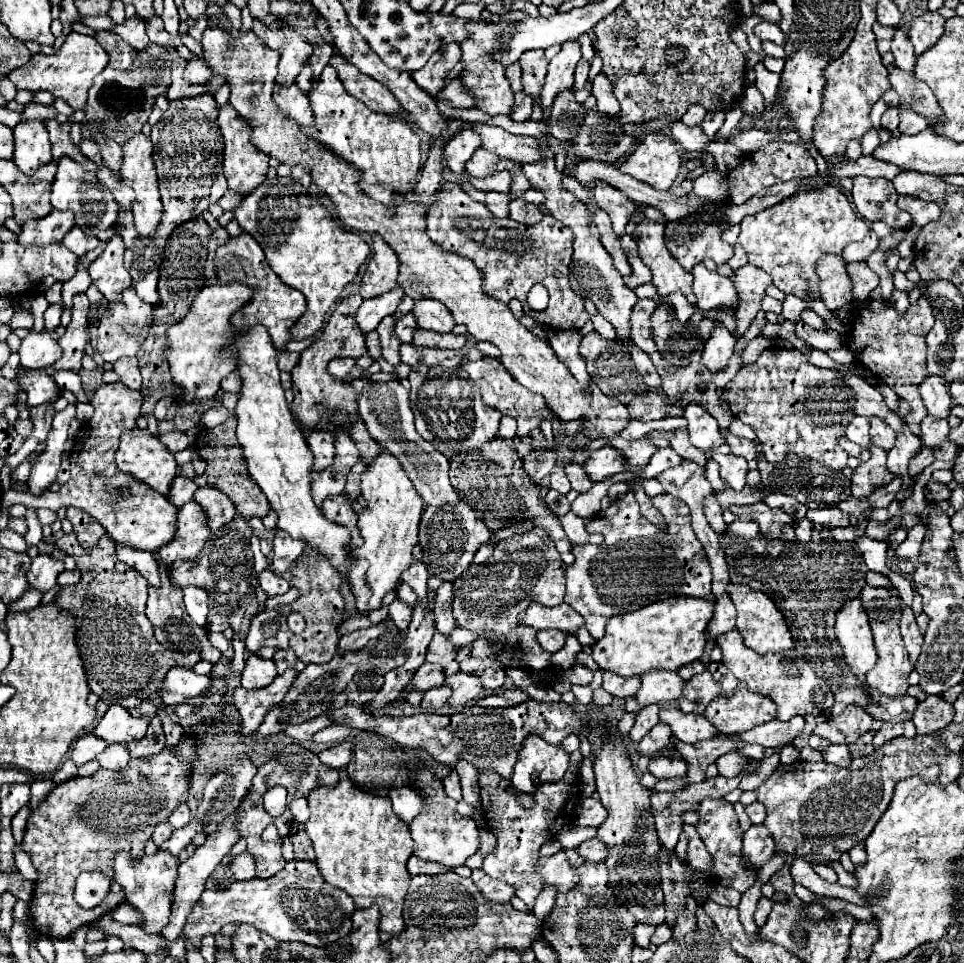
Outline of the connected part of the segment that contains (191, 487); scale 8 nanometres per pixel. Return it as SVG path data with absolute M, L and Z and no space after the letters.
M177 476L173 480L173 486L171 486L171 494L169 494L169 500L179 508L183 504L187 504L189 500L193 500L193 494L197 490L197 484L191 480L191 478L185 478L185 476Z

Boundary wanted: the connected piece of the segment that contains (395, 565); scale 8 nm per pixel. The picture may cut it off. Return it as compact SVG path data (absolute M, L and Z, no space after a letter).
M383 448L375 460L367 462L365 474L361 476L361 488L363 488L365 500L371 504L371 510L363 510L359 514L357 526L361 530L365 544L361 548L355 548L353 556L365 558L369 562L367 582L369 582L369 588L373 590L373 596L369 598L369 610L375 610L381 606L383 596L395 590L397 580L401 578L401 572L407 570L413 562L411 552L417 544L417 530L419 530L419 518L423 512L423 500L417 494L413 482L407 478L401 462L397 462Z

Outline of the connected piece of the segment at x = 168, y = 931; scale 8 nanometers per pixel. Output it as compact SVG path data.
M237 810L233 814L229 814L227 818L221 820L219 828L207 836L207 840L195 850L195 854L191 858L187 858L183 864L179 864L179 876L175 880L175 890L173 890L173 906L171 906L171 914L169 914L169 924L165 926L165 930L161 932L161 936L167 940L167 942L175 942L179 938L179 934L183 932L183 926L185 926L185 920L191 912L191 908L199 902L199 896L201 892L205 890L205 882L207 878L211 876L211 872L221 864L221 860L229 854L229 850L235 846L235 842L241 838L239 830L237 830Z

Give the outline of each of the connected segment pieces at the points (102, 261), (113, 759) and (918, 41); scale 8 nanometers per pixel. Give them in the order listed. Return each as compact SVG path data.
M113 234L103 254L89 264L93 284L109 302L121 298L121 290L125 290L125 286L131 286L129 272L123 268L123 252L125 246L121 236Z
M109 744L99 756L97 756L99 764L107 770L121 770L127 766L127 762L131 760L129 758L129 752L125 748L125 744Z
M925 12L915 18L909 28L909 40L913 42L915 54L921 56L925 50L937 44L937 40L945 32L945 18L939 12Z

